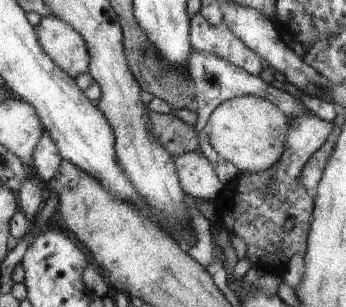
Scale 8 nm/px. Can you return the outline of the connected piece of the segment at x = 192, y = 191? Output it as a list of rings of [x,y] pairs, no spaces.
[[[187,152],[175,157],[177,175],[182,188],[194,198],[213,201],[222,190],[212,164],[204,158],[202,152]]]

